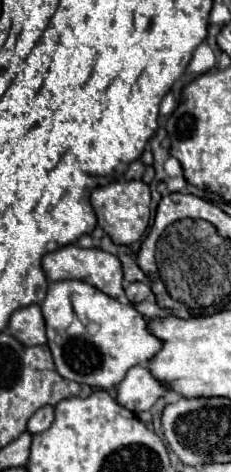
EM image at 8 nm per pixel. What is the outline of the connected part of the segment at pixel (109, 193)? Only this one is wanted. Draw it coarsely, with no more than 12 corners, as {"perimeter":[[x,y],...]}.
{"perimeter":[[115,181],[91,193],[99,227],[131,245],[149,227],[149,185]]}

